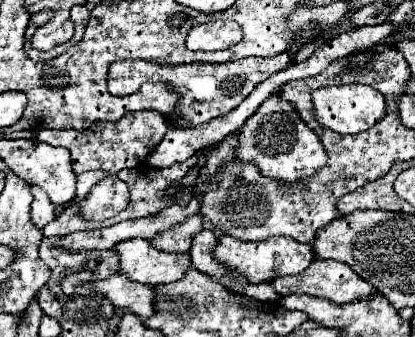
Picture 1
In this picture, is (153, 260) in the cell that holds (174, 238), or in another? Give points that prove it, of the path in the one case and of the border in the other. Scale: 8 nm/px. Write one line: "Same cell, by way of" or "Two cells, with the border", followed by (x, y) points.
Two cells, with the border (150, 241), (150, 244), (158, 248), (159, 251), (171, 252), (176, 254), (189, 253)

